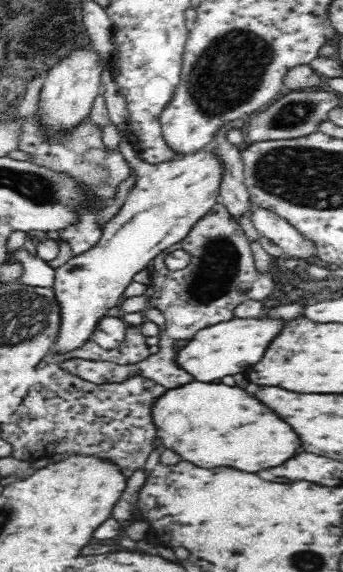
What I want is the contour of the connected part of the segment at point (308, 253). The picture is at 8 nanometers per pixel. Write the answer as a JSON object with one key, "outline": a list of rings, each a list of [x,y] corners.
{"outline":[[[253,206],[250,219],[257,233],[281,246],[287,256],[306,261],[316,260],[313,242],[307,241],[286,219],[279,217],[274,211]]]}

